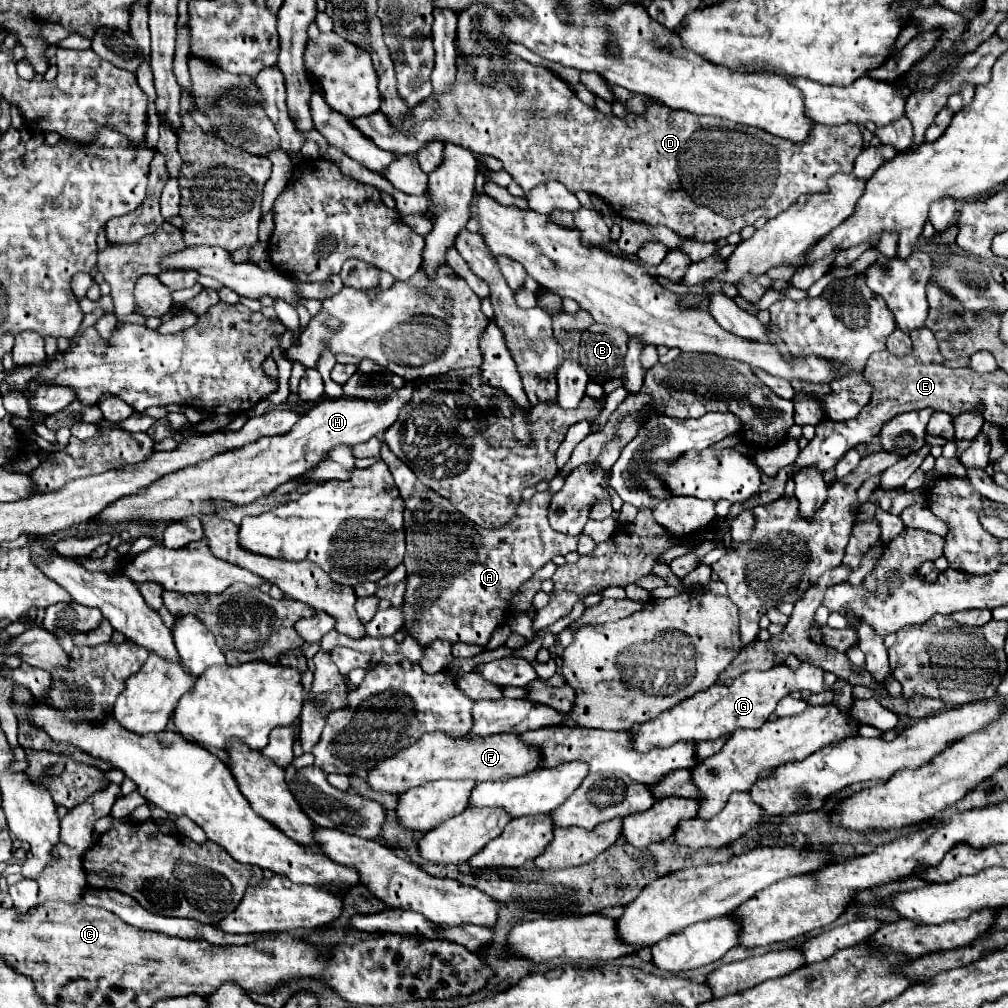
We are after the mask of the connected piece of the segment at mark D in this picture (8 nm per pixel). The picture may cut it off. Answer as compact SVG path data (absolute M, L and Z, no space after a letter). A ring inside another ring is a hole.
M506 53L504 59L514 65L512 73L518 79L520 91L514 91L514 87L502 79L502 71L496 69L492 69L496 79L486 83L476 81L476 67L460 55L454 85L444 93L432 93L424 99L424 103L412 107L404 115L400 127L394 127L382 111L352 123L380 149L394 153L416 153L432 139L442 139L444 143L450 141L478 155L492 155L500 159L504 171L508 171L524 191L530 191L546 181L560 181L572 193L586 191L606 199L608 205L624 219L646 225L664 225L680 237L694 241L724 239L730 233L738 233L746 225L754 225L758 217L776 217L794 205L800 195L824 193L828 189L826 181L834 173L852 173L854 159L864 149L856 123L846 123L844 127L814 123L812 135L808 135L804 143L788 143L786 139L776 139L766 131L742 123L732 123L720 117L700 117L688 111L674 111L662 103L648 107L648 115L632 115L630 111L626 117L616 117L612 113L604 115L596 107L584 105L566 81L550 69L534 67L514 53Z

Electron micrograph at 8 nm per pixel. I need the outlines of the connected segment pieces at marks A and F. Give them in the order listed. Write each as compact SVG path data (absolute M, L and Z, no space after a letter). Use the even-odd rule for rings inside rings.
M382 443L380 459L388 465L406 501L404 565L410 573L402 605L406 617L404 631L416 637L422 647L434 639L486 645L494 629L506 621L508 601L520 585L552 557L576 551L578 537L558 533L548 523L548 491L536 493L530 501L522 501L516 519L508 527L488 531L464 519L448 499L426 487L386 443Z
M442 731L438 733L428 733L424 739L416 741L412 747L406 747L404 751L398 751L394 757L384 759L384 763L376 765L370 775L368 775L368 785L376 791L388 791L388 793L404 793L412 787L420 787L428 781L436 779L474 779L474 781L498 781L504 777L516 777L524 775L532 769L540 767L540 749L526 745L520 737L520 733L496 733L496 735L486 735L486 737L456 737L452 739L450 735L444 735Z

